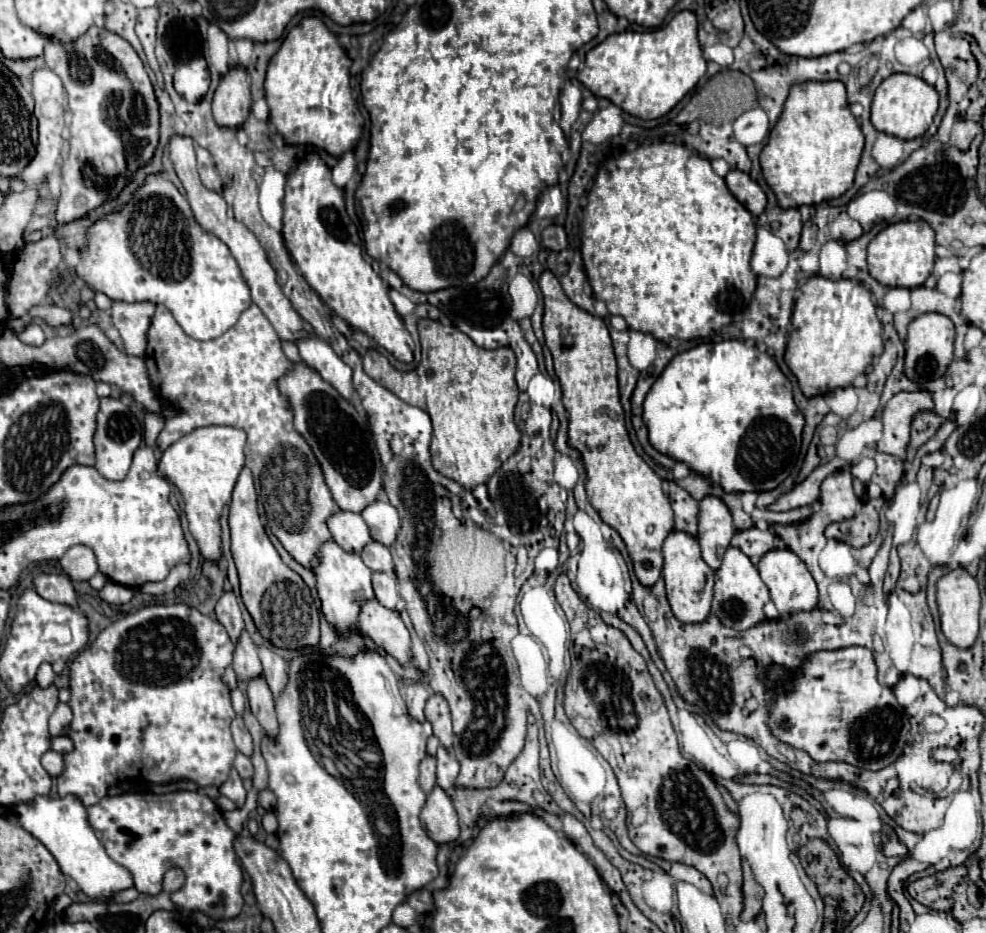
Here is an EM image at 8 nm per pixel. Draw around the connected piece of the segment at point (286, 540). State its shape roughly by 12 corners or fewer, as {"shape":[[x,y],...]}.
{"shape":[[157,304],[145,364],[175,408],[165,452],[211,424],[247,432],[269,530],[305,568],[337,510],[279,380],[257,304],[195,340]]}

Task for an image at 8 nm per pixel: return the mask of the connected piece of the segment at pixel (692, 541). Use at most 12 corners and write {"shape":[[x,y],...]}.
{"shape":[[695,536],[663,544],[667,600],[681,622],[711,612],[715,572]]}

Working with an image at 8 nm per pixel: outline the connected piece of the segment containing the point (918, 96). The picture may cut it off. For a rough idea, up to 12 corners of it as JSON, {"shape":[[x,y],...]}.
{"shape":[[891,74],[871,122],[901,140],[931,126],[939,94],[923,78]]}

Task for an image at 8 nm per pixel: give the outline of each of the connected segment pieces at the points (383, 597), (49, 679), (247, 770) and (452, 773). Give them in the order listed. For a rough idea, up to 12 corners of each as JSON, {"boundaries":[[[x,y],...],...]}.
{"boundaries":[[[373,574],[375,598],[395,610],[399,592],[397,576]],[[47,662],[39,666],[37,684],[51,686],[55,678],[53,668]],[[237,754],[233,766],[241,778],[253,778],[253,764],[245,754]],[[437,750],[437,786],[449,792],[459,774],[457,760]]]}

